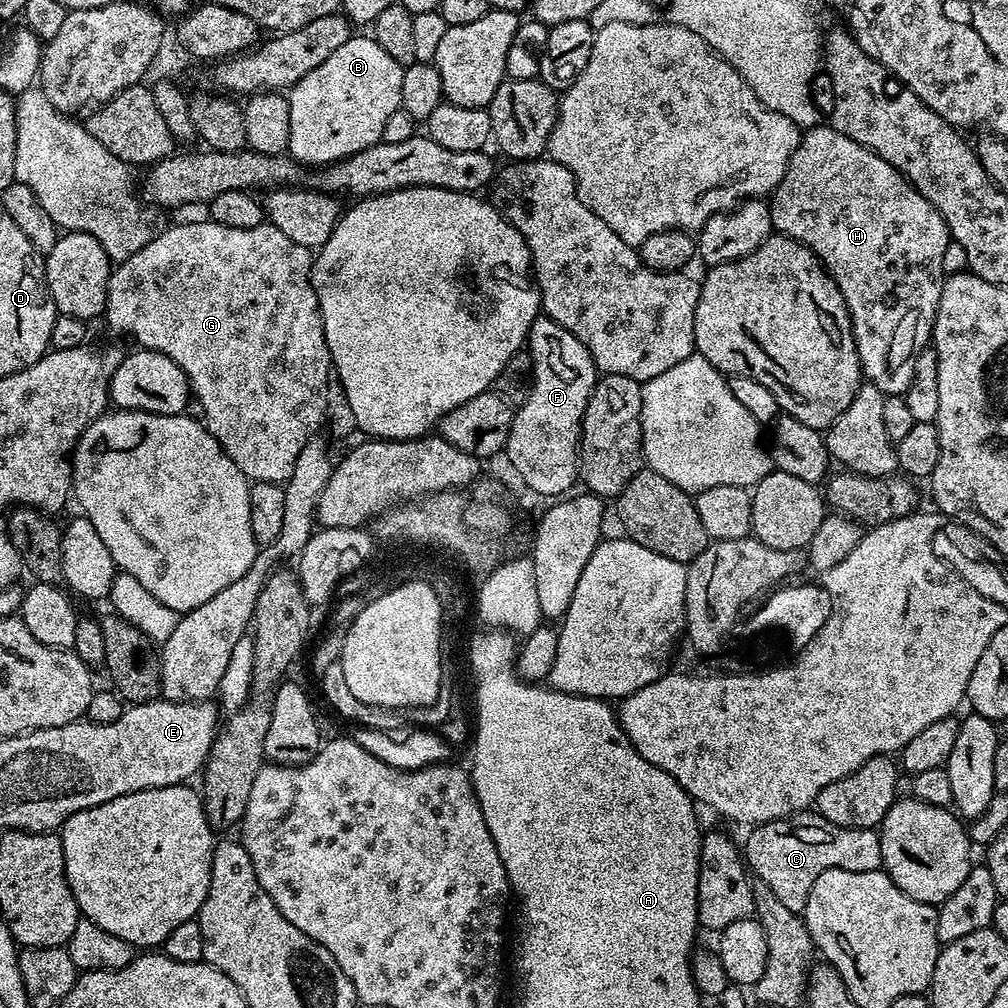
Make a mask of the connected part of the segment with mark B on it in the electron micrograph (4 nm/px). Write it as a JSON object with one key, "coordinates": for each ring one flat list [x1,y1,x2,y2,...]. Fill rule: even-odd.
{"coordinates":[[353,34,322,66,314,66,287,93,290,106,287,155,298,164,323,166,381,143,386,118,401,111,404,70,405,65,394,62,371,35]]}

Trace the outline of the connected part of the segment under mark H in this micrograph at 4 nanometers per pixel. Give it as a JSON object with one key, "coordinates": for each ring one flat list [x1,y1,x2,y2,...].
{"coordinates":[[831,126,810,128,801,135,798,146,786,166,786,174,782,178,782,182,778,182,778,186,772,191,768,209,773,229,779,235,789,236,792,240,805,244,820,259,824,269,832,275,838,290,842,290,842,298,846,302,848,312,852,315,852,333,863,379,867,383,878,386,878,390,882,390,885,396,903,396,914,378,916,356,923,348,929,347,932,327,938,314,938,302,942,298,942,286,946,279,943,258,946,257,946,248,950,241,948,227,942,214,938,214,936,207,930,202,926,202,926,198,922,198,922,194,918,194,918,190,911,182,897,168,890,166,890,162,886,162,886,158,878,158,878,154,874,154,866,146,854,142,854,138,846,138,846,134,834,130]]}

